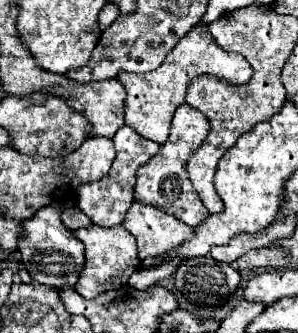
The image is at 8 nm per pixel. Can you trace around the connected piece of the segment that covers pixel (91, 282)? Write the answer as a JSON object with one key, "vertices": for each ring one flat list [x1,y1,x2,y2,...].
{"vertices":[[112,226,112,228,80,228,74,232,76,238,80,238,86,246,86,266,84,272,80,274,80,282,76,290,84,298,94,298,102,292,124,288,128,284,128,278,132,276,134,270,138,270,140,260,136,256,136,244,132,242,132,234,124,230,122,226]]}

